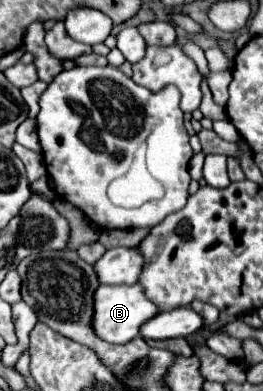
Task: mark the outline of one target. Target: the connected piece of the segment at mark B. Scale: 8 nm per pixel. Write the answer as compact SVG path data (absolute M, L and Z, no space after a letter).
M133 284L133 286L99 286L95 290L93 296L93 332L95 336L99 336L101 340L109 342L109 344L127 344L129 340L133 340L139 334L139 326L143 324L143 320L149 320L151 316L157 314L157 306L151 304L145 294L141 284Z

